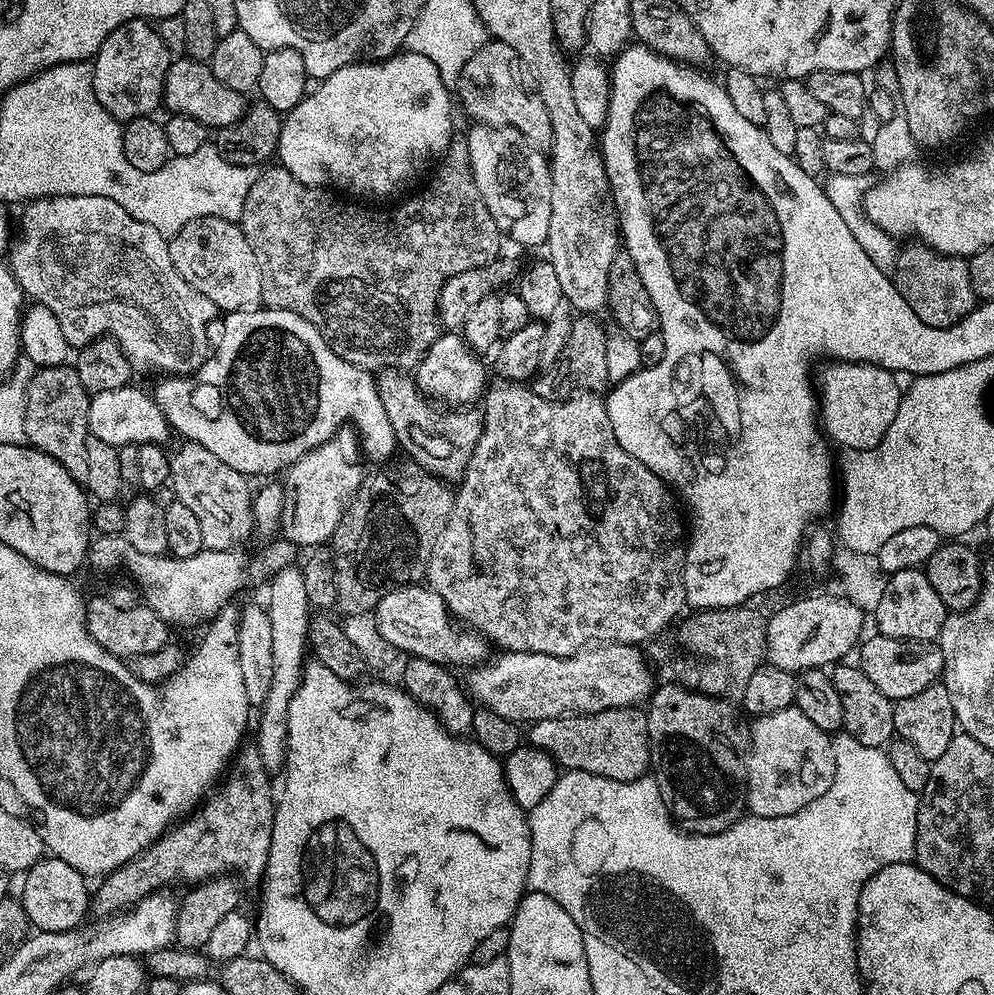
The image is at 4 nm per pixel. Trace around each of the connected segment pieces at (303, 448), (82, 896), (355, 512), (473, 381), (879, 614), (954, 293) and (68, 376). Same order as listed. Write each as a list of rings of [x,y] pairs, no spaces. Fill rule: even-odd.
[[[257,306],[247,308],[245,312],[227,313],[223,319],[224,325],[220,328],[220,341],[217,342],[216,349],[210,352],[210,355],[205,359],[204,364],[197,372],[192,373],[190,376],[164,376],[157,379],[160,381],[156,384],[154,399],[162,410],[169,429],[175,435],[177,432],[178,435],[184,436],[180,438],[183,438],[185,441],[197,444],[198,446],[206,446],[206,450],[210,450],[210,454],[222,458],[222,462],[226,462],[226,466],[231,466],[232,469],[238,470],[242,475],[249,478],[255,478],[255,476],[268,476],[264,478],[272,478],[275,477],[272,476],[275,472],[277,474],[283,473],[291,464],[298,462],[298,458],[302,458],[302,454],[306,454],[310,450],[322,446],[322,442],[326,442],[339,428],[345,427],[349,422],[351,427],[356,429],[363,451],[367,455],[369,452],[374,459],[384,460],[380,462],[388,462],[395,457],[392,455],[397,454],[398,447],[394,429],[390,426],[386,411],[382,407],[382,398],[378,398],[378,390],[376,389],[373,373],[354,366],[350,362],[346,362],[338,354],[334,354],[334,350],[330,350],[330,346],[322,338],[322,334],[318,334],[316,327],[310,322],[306,322],[306,318],[302,318],[290,310]]]
[[[54,855],[47,858],[41,858],[33,868],[23,873],[24,889],[18,893],[18,899],[24,908],[25,914],[28,916],[29,925],[33,929],[42,932],[71,932],[79,929],[80,924],[84,920],[84,915],[90,912],[90,884],[86,881],[85,873],[74,870],[74,866],[70,866],[70,862],[62,862]]]
[[[396,463],[381,467],[384,468],[381,472],[369,471],[365,475],[330,541],[338,582],[336,608],[344,611],[348,618],[371,613],[376,603],[390,590],[423,581],[430,558],[434,554],[434,546],[438,546],[438,538],[442,538],[442,530],[446,530],[446,522],[450,522],[452,507],[456,501],[453,485],[428,473],[416,463]]]
[[[452,330],[445,331],[430,346],[430,350],[426,350],[420,364],[414,369],[416,385],[429,400],[441,405],[453,409],[475,405],[490,384],[488,372],[480,360],[483,359],[466,343],[463,335]]]
[[[920,568],[898,570],[885,579],[882,600],[874,613],[875,631],[881,636],[889,636],[895,640],[932,642],[940,635],[945,615],[942,598],[938,598],[938,590],[930,586],[927,571]]]
[[[905,244],[899,249],[894,283],[902,298],[906,298],[906,306],[910,306],[910,310],[914,310],[914,314],[918,314],[918,318],[922,318],[926,326],[945,328],[951,324],[959,324],[978,303],[974,286],[970,286],[968,260],[962,256],[942,254],[929,244]]]
[[[73,365],[37,369],[25,387],[23,430],[25,441],[35,450],[46,453],[49,459],[64,468],[75,481],[87,479],[86,442],[88,430],[89,402],[91,395],[82,386]]]

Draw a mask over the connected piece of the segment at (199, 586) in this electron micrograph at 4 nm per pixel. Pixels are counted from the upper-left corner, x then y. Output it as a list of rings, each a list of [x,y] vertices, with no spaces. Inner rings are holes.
[[[97,535],[90,543],[87,563],[102,572],[112,572],[127,568],[129,574],[134,578],[133,583],[138,589],[143,603],[151,608],[165,623],[196,624],[200,620],[210,620],[224,607],[227,607],[232,598],[240,591],[246,582],[246,558],[241,549],[230,551],[214,551],[204,549],[189,558],[178,558],[171,554],[152,555],[139,553],[134,549],[129,540],[123,535]]]

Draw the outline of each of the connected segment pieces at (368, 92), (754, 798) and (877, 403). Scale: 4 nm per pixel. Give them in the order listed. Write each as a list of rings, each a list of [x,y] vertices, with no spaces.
[[[407,50],[379,62],[342,66],[342,70],[334,70],[334,74],[319,81],[302,102],[283,117],[276,147],[279,163],[290,170],[298,182],[312,188],[331,186],[345,188],[356,196],[392,196],[415,176],[427,173],[447,150],[454,135],[454,96],[448,92],[451,92],[449,85],[442,82],[438,66],[434,66],[430,58]]]
[[[793,706],[774,714],[757,716],[751,723],[746,751],[746,808],[751,815],[778,818],[794,814],[830,790],[836,769],[832,741],[829,733],[814,726],[802,710]]]
[[[832,362],[827,366],[824,377],[818,380],[818,420],[823,435],[844,450],[876,448],[898,414],[902,384],[893,373],[873,364]]]

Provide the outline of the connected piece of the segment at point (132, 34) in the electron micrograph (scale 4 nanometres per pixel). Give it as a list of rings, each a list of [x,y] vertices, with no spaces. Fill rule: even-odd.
[[[147,19],[126,22],[106,37],[91,61],[94,94],[109,114],[121,122],[152,116],[164,98],[164,79],[169,63],[170,54]]]

